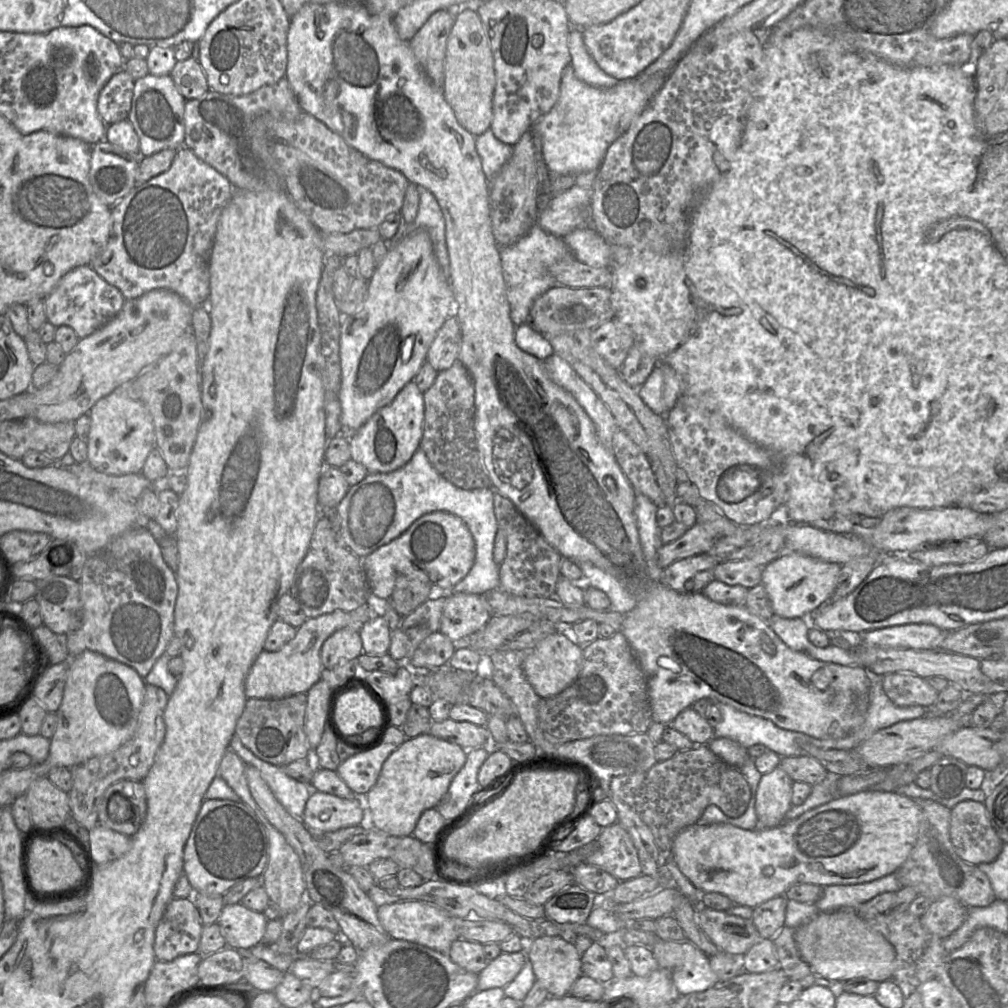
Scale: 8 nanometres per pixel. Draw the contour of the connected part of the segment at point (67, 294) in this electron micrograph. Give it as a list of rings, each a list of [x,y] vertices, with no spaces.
[[[91,265],[78,266],[66,273],[54,290],[44,299],[46,321],[55,327],[61,325],[72,328],[79,339],[83,339],[112,320],[122,309],[125,298],[119,289],[100,277]]]

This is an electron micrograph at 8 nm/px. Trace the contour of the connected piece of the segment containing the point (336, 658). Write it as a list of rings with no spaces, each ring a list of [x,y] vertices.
[[[345,627],[334,632],[321,648],[323,668],[333,668],[341,663],[358,659],[363,653],[363,643],[356,627]]]

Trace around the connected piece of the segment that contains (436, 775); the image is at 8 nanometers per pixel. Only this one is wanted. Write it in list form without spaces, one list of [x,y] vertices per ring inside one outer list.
[[[429,733],[407,738],[384,762],[376,784],[363,798],[366,822],[386,834],[413,834],[421,814],[435,808],[466,762],[467,750]]]

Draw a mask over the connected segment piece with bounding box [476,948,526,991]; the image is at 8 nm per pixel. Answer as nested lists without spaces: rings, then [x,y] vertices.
[[[526,948],[520,952],[504,953],[488,962],[478,974],[476,991],[504,988],[520,972],[525,963]]]

